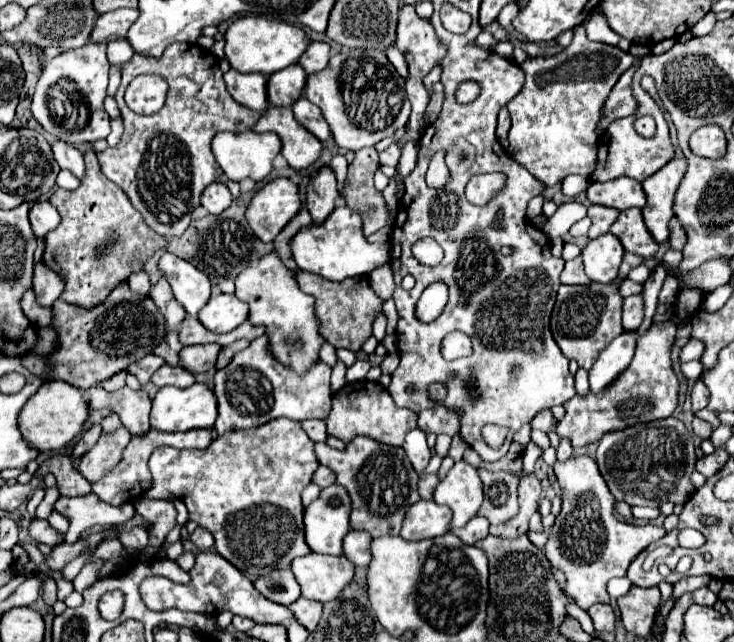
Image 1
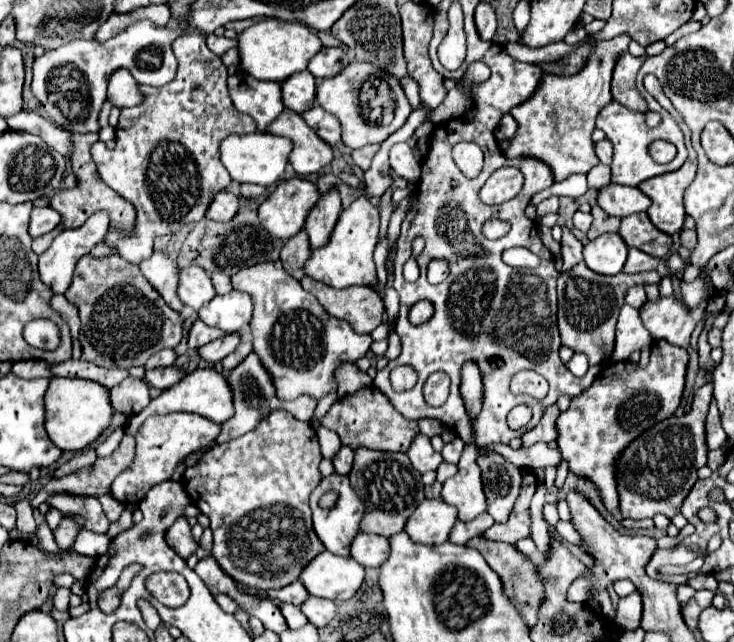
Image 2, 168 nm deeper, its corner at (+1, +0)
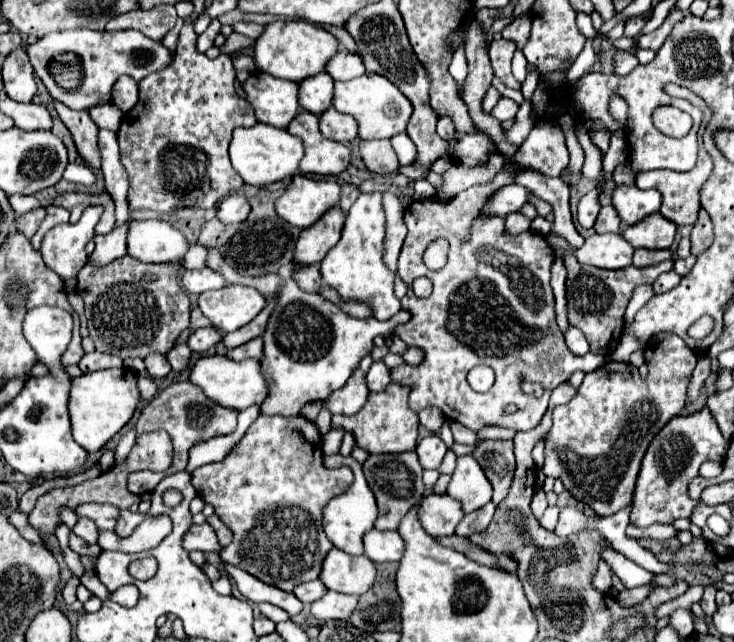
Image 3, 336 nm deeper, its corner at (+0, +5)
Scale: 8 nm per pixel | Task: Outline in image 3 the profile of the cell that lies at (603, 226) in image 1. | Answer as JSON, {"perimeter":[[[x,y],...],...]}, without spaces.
{"perimeter":[[[603,206],[601,212],[599,212],[599,216],[597,216],[597,222],[595,222],[595,232],[597,234],[605,234],[605,232],[617,232],[617,234],[621,234],[623,230],[625,230],[625,224],[617,216],[617,212],[611,206]]]}

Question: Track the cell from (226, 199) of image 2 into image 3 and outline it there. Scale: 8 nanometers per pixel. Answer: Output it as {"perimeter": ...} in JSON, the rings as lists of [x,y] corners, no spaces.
{"perimeter":[[[229,194],[225,196],[225,200],[219,202],[217,206],[217,218],[223,222],[223,224],[239,224],[241,220],[247,220],[249,216],[249,202],[243,194]]]}

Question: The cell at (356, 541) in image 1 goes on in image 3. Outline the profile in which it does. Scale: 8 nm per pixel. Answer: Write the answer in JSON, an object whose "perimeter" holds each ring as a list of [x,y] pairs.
{"perimeter":[[[369,530],[363,536],[363,548],[365,556],[373,560],[375,564],[379,562],[397,562],[403,552],[403,540],[399,532],[379,532],[379,530]]]}

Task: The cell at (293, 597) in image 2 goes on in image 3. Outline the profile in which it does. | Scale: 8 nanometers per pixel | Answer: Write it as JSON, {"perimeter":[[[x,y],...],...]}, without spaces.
{"perimeter":[[[313,580],[313,582],[307,582],[307,584],[299,584],[299,586],[293,590],[293,594],[295,594],[303,604],[315,602],[317,598],[325,596],[325,592],[327,592],[327,588],[325,588],[323,584],[319,584],[319,580]]]}

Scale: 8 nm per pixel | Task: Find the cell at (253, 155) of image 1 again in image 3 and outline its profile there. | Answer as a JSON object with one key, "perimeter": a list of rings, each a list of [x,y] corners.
{"perimeter":[[[257,122],[251,128],[237,128],[233,132],[233,140],[229,144],[229,156],[235,172],[247,184],[263,186],[297,174],[299,160],[303,156],[303,142],[283,128],[273,128],[269,124]]]}

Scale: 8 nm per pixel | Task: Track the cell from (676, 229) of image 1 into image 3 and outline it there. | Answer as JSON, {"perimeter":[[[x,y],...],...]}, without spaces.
{"perimeter":[[[699,210],[699,218],[693,226],[690,234],[691,254],[699,256],[701,252],[705,252],[711,242],[713,242],[713,224],[709,220],[709,214],[705,210]]]}

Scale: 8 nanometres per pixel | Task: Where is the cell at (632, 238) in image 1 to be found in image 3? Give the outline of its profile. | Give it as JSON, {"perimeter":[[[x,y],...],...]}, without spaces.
{"perimeter":[[[661,214],[645,216],[639,224],[625,228],[623,238],[633,248],[669,248],[675,240],[677,226],[671,220],[665,220]]]}

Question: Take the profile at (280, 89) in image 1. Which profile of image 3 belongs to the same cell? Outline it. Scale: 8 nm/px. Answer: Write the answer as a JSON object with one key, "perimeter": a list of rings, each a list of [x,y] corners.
{"perimeter":[[[319,72],[317,76],[309,76],[299,84],[299,106],[313,114],[325,112],[331,106],[333,96],[333,78],[327,72]]]}

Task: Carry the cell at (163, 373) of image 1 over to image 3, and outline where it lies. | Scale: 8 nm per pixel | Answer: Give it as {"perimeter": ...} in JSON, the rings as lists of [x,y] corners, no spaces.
{"perimeter":[[[149,354],[145,358],[145,366],[147,366],[147,372],[151,378],[159,380],[159,378],[165,378],[169,372],[171,372],[171,366],[169,362],[165,360],[163,354]]]}

